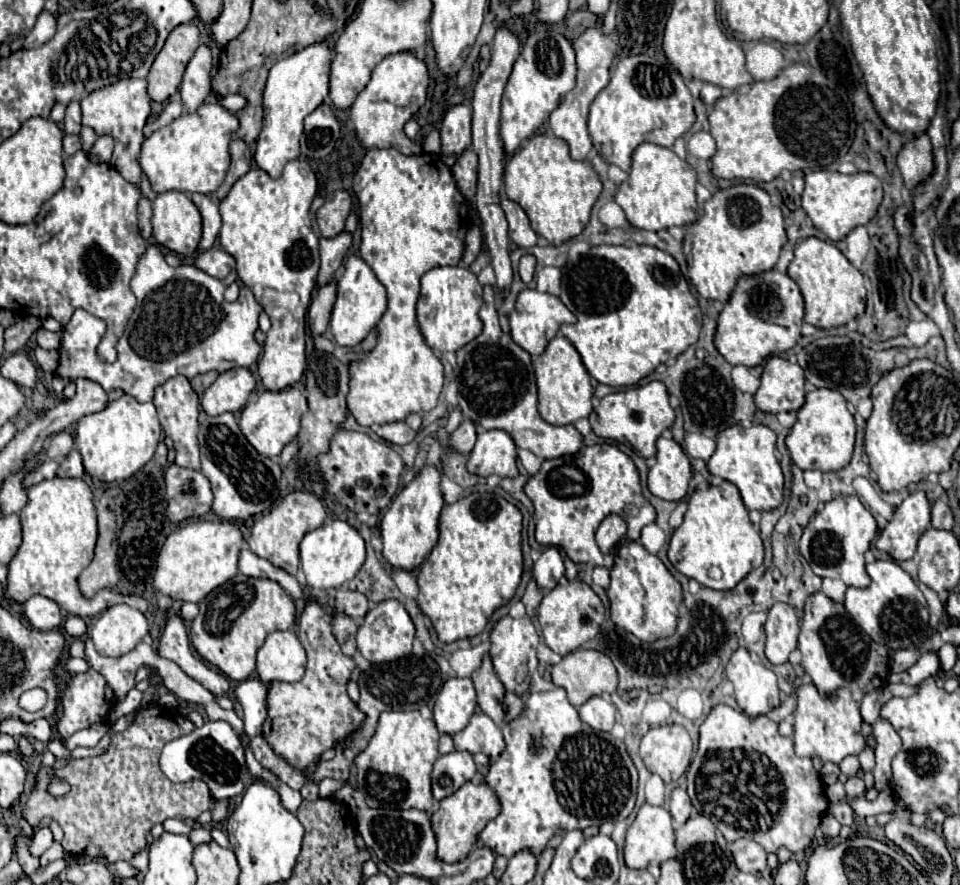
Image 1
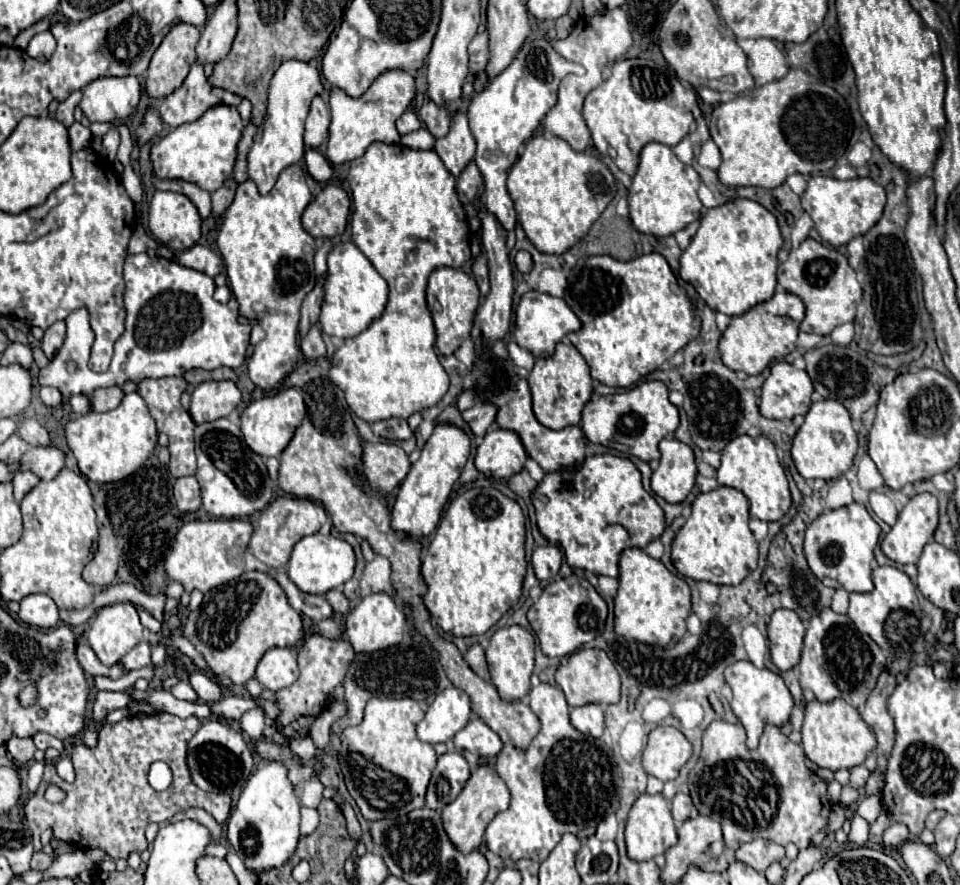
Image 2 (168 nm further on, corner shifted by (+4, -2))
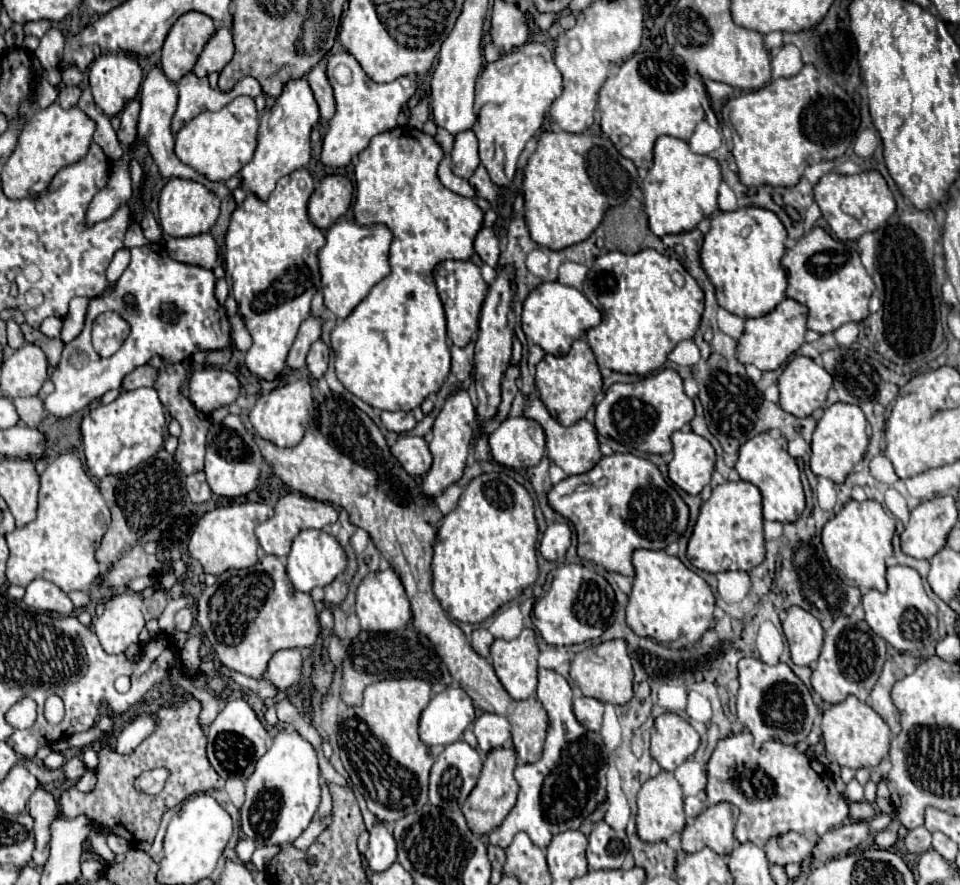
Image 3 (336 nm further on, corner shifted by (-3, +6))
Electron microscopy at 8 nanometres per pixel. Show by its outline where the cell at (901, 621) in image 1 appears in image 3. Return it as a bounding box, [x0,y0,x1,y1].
[862,566,938,652]

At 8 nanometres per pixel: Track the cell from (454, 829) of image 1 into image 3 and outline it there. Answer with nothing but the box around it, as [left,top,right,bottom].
[462,748,518,836]

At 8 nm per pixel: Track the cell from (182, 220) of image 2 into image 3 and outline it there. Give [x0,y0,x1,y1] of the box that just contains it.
[158,178,220,238]

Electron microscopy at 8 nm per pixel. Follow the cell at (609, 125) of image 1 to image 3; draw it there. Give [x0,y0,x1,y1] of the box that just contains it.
[598,52,706,168]

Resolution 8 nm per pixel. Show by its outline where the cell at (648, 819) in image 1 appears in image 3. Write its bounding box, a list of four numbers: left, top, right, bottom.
[636,772,686,842]

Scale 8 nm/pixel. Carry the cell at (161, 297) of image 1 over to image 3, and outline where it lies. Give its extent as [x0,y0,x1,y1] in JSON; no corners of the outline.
[44,244,234,418]

